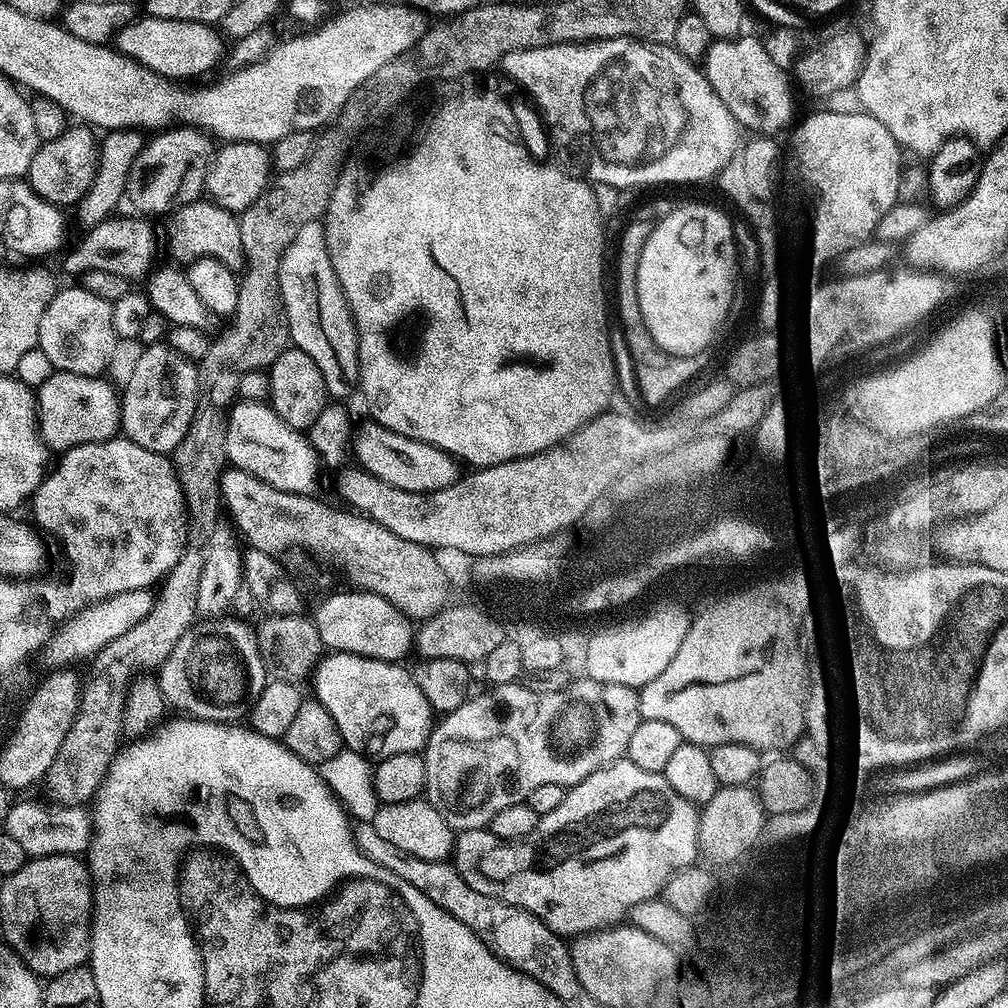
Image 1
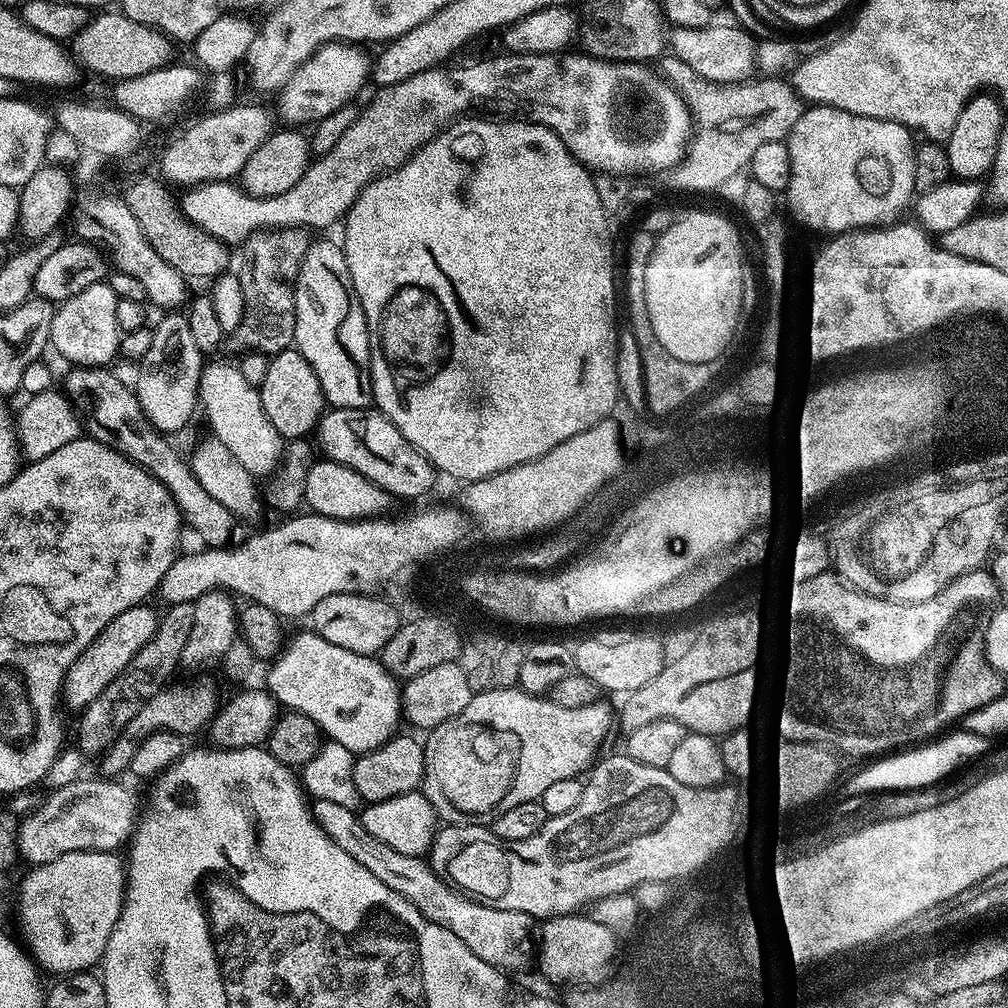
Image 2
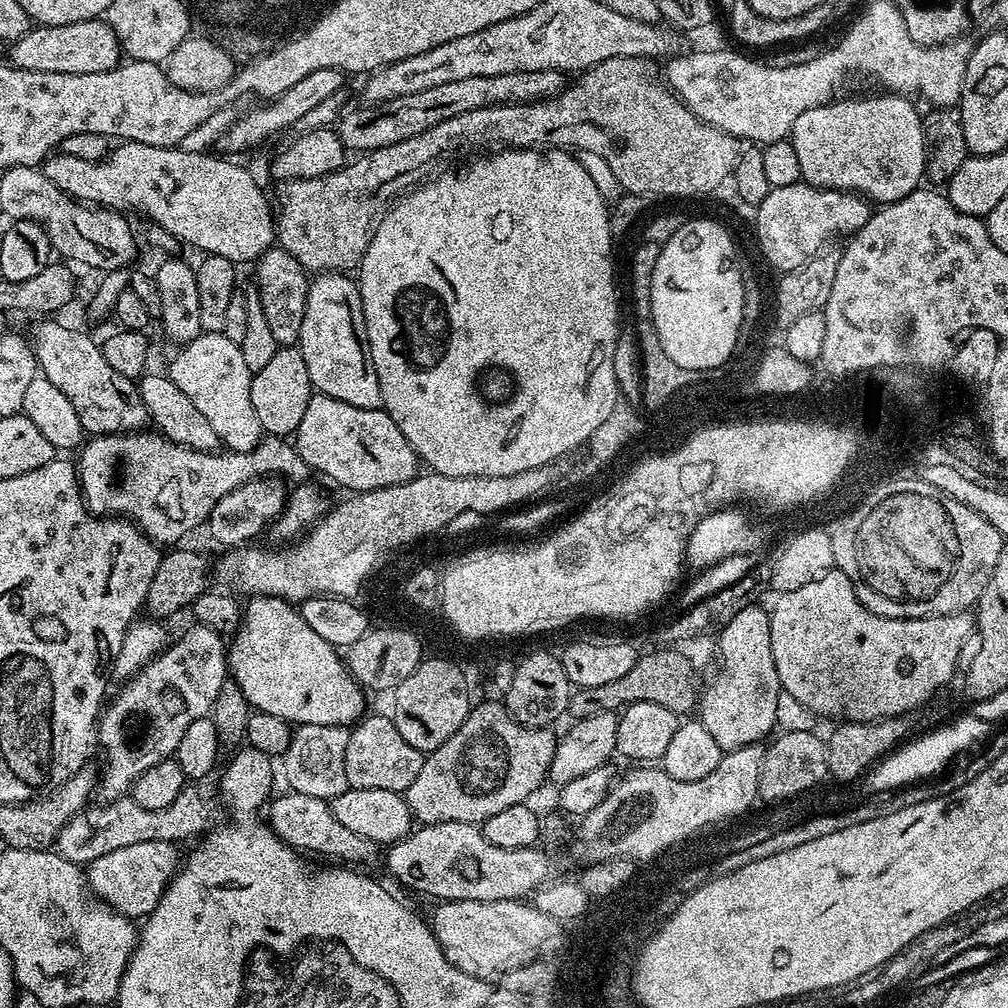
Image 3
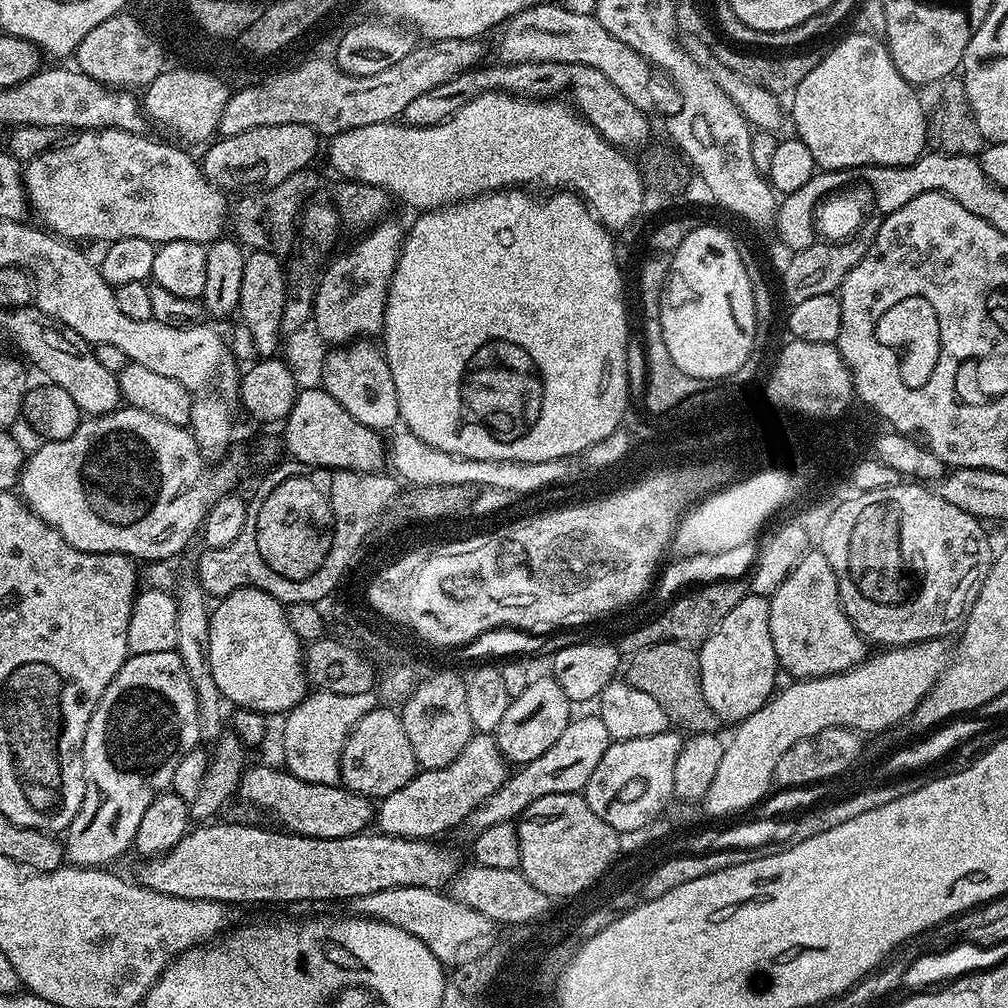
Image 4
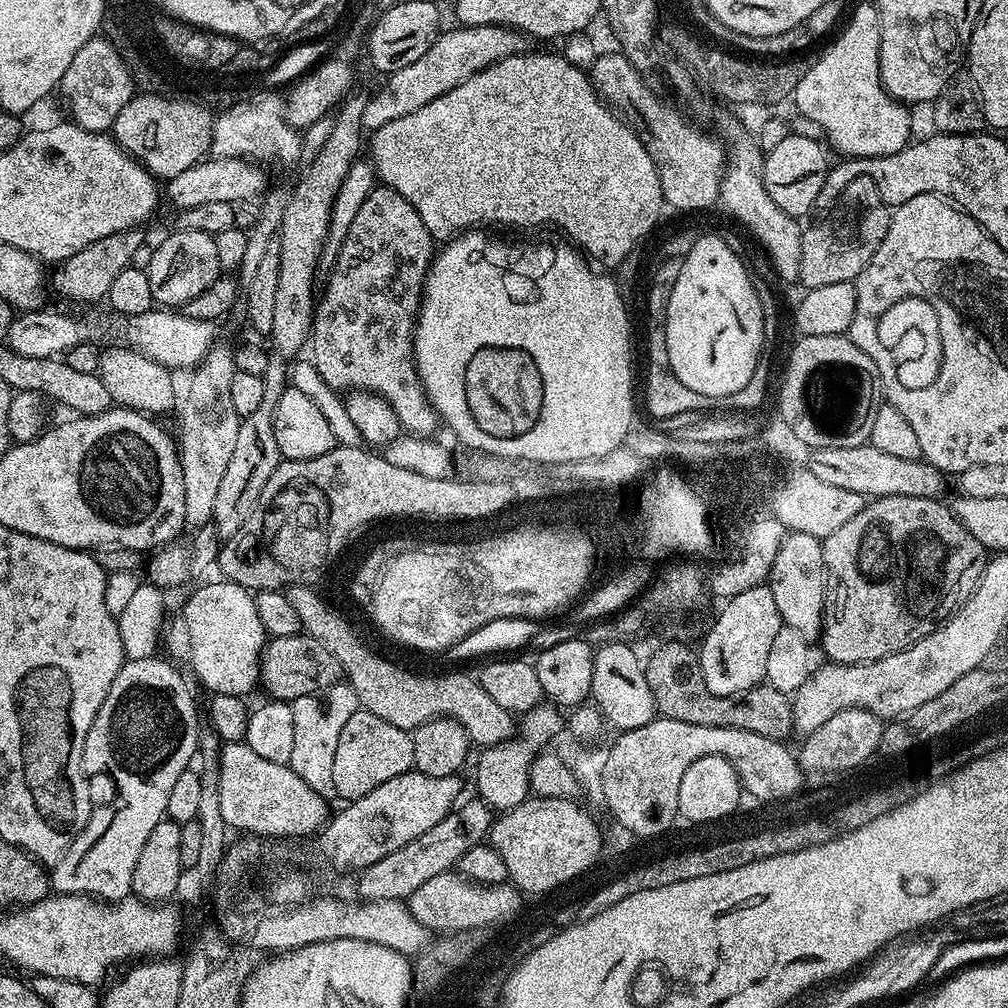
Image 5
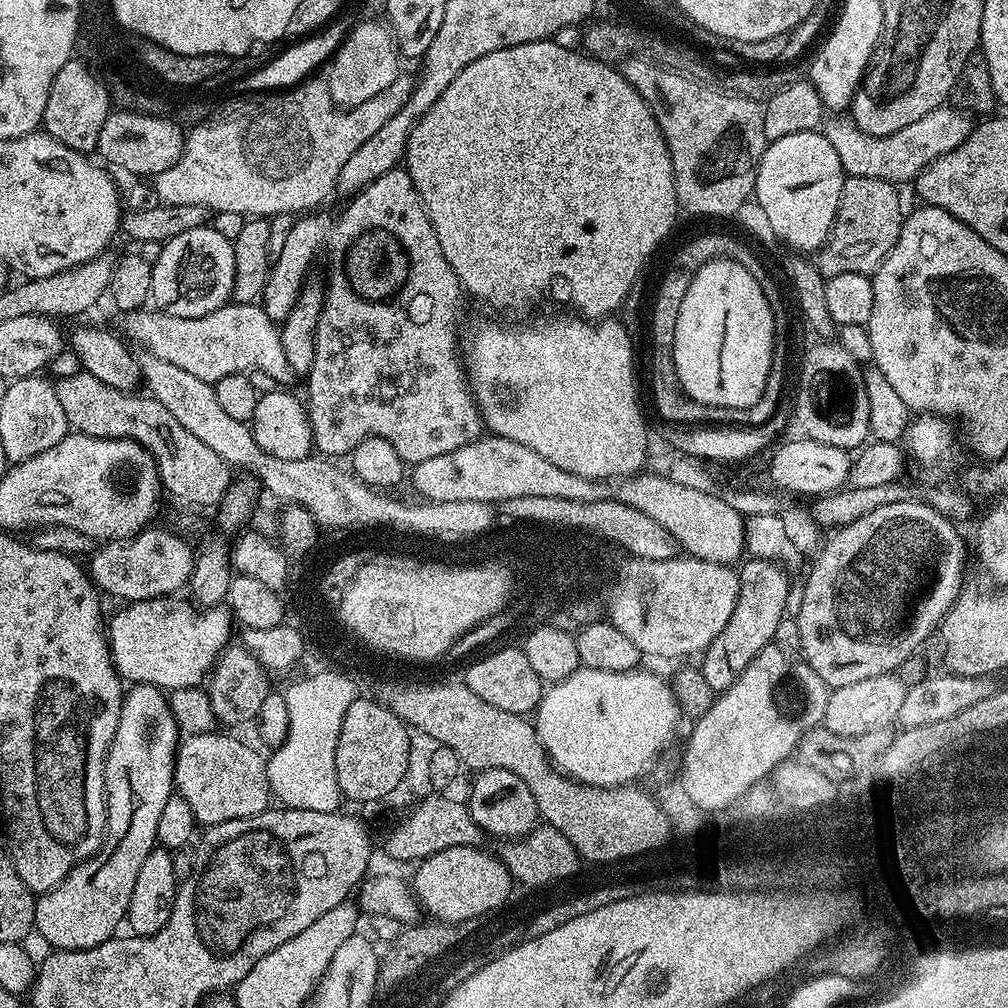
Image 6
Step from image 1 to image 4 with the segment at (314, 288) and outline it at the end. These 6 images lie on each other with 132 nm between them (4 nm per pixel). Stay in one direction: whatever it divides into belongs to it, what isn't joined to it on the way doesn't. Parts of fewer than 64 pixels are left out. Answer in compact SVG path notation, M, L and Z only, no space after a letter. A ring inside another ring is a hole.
M360 338L336 347L324 357L323 389L331 394L334 402L350 414L362 426L370 426L377 430L395 429L400 420L398 410L398 390L394 390L394 378L390 375L390 366L386 362L383 351L376 348L371 339Z

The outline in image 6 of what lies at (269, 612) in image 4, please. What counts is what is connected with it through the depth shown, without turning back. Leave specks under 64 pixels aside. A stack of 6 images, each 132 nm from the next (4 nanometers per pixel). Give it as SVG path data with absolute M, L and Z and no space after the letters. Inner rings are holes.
M159 596L153 600L133 600L113 620L111 617L106 628L108 649L112 651L112 664L117 674L125 681L132 680L128 682L133 685L154 684L161 690L195 688L205 683L217 658L229 647L228 635L234 629L234 617L227 607L201 607L200 612L195 612L196 608L188 600L189 605L176 599L180 598Z

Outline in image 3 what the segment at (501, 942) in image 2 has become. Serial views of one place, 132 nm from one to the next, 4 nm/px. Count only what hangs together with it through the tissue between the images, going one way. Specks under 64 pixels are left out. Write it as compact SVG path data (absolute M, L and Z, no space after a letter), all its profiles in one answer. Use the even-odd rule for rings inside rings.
M289 791L287 795L277 795L266 808L267 823L276 833L276 837L284 841L287 847L295 848L301 854L317 852L320 856L333 856L336 859L333 861L347 862L352 866L372 864L379 856L381 859L381 845L370 842L370 838L362 838L362 834L354 834L350 826L342 826L329 801L294 791Z

